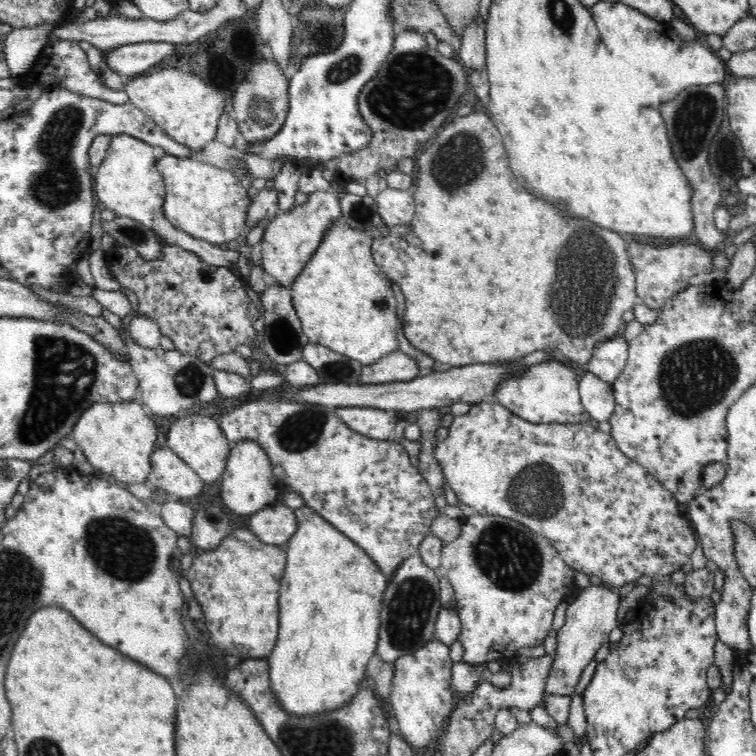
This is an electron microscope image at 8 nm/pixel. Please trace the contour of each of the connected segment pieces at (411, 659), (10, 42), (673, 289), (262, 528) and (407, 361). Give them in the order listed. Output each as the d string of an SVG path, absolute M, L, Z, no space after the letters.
M432 638L426 646L412 650L394 660L389 704L399 725L399 734L413 749L426 748L434 739L437 741L446 728L457 702L451 690L450 649L443 642Z
M44 22L34 28L18 28L2 36L3 54L8 64L10 77L16 82L32 72L42 50L49 44L48 34L54 28L53 22Z
M694 240L671 241L670 244L659 246L630 241L627 252L635 273L636 295L639 296L639 302L656 310L662 309L676 292L686 288L690 278L712 273L714 269L712 254Z
M275 503L254 513L250 516L250 531L264 544L285 548L298 528L294 509Z
M392 350L378 362L362 366L360 385L408 383L419 376L416 360L399 350Z

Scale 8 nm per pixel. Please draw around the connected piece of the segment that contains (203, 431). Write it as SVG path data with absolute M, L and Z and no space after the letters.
M188 415L171 424L167 433L167 444L205 482L218 482L224 472L231 444L224 436L220 425L212 417Z

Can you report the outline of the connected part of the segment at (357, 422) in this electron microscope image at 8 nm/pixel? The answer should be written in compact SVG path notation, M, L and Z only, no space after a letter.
M372 407L333 408L336 416L343 420L354 432L373 438L374 440L389 440L392 438L395 420L384 409Z

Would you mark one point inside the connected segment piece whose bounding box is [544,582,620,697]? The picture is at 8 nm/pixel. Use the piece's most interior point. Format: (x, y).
(589, 620)

